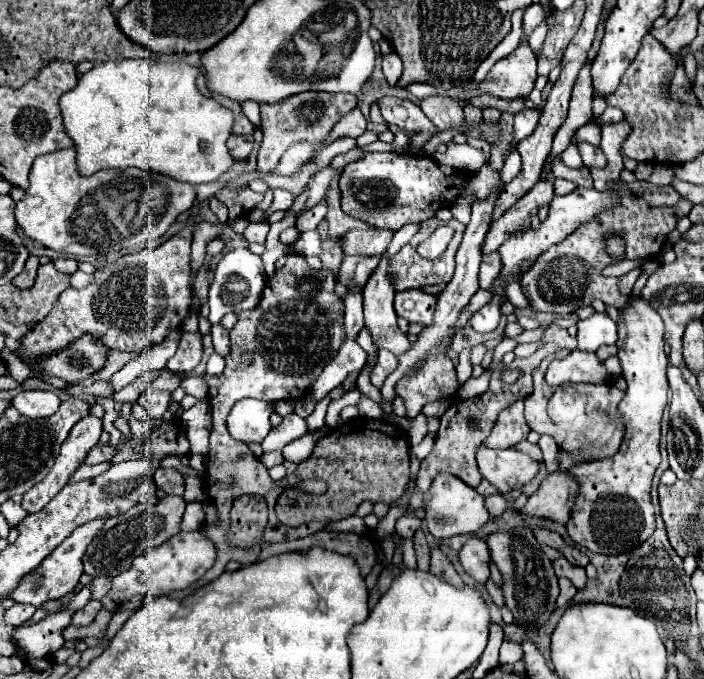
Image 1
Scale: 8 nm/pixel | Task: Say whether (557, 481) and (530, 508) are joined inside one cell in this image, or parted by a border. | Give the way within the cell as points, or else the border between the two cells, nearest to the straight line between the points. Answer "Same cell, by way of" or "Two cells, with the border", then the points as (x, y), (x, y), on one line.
Same cell, by way of (543, 495)

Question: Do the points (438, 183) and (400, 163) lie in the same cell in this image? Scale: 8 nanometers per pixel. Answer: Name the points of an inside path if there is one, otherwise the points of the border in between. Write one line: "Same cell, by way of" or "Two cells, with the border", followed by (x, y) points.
Same cell, by way of (410, 182)

